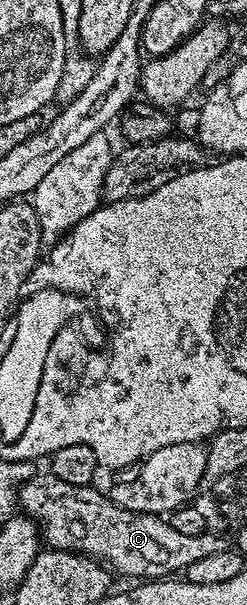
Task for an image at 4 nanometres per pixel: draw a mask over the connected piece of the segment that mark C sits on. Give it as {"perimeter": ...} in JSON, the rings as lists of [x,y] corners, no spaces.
{"perimeter":[[[43,472],[22,486],[16,495],[18,506],[27,511],[35,510],[44,522],[46,542],[49,547],[62,550],[82,551],[84,554],[96,556],[99,560],[115,570],[132,578],[146,578],[145,580],[160,580],[178,570],[183,571],[201,557],[212,552],[222,552],[228,549],[226,543],[221,543],[213,536],[210,530],[198,535],[182,534],[173,530],[163,515],[154,512],[136,511],[122,505],[119,499],[110,498],[109,494],[100,488],[95,488],[95,483],[67,484],[58,482],[57,478]]]}

